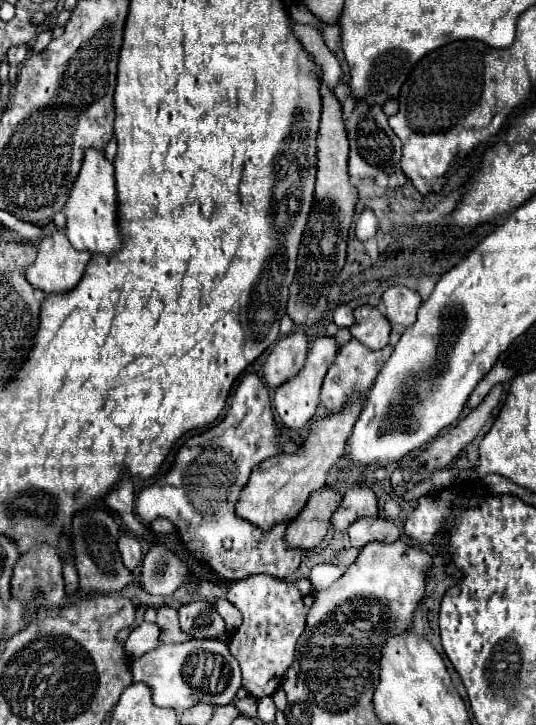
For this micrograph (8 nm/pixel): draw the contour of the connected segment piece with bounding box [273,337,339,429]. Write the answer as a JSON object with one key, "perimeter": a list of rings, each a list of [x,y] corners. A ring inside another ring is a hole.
{"perimeter":[[[319,337],[309,355],[307,355],[307,363],[303,367],[303,371],[299,375],[295,375],[295,379],[289,379],[287,383],[283,383],[281,387],[277,387],[275,391],[275,399],[273,399],[273,405],[275,405],[275,411],[277,415],[281,417],[281,421],[289,427],[289,429],[303,429],[311,419],[313,415],[317,413],[317,407],[319,407],[319,391],[321,391],[321,385],[323,385],[323,379],[325,379],[325,373],[327,369],[331,367],[331,363],[335,361],[335,355],[337,355],[339,347],[335,343],[333,337]]]}

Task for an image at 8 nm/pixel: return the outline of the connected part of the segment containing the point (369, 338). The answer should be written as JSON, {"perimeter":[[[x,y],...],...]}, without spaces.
{"perimeter":[[[363,305],[355,309],[355,325],[349,331],[365,347],[383,349],[389,343],[391,323],[377,307]]]}

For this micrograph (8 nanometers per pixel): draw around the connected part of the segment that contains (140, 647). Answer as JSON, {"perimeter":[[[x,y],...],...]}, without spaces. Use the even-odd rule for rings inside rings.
{"perimeter":[[[143,622],[137,626],[125,641],[125,651],[131,659],[139,659],[143,653],[155,649],[158,644],[159,628],[156,624]]]}

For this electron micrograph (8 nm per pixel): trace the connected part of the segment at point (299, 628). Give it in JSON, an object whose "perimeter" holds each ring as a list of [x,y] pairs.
{"perimeter":[[[251,575],[231,583],[227,589],[229,603],[243,615],[243,625],[231,635],[227,647],[241,665],[243,687],[255,699],[273,695],[279,689],[287,667],[293,663],[295,645],[305,631],[305,617],[309,611],[305,595],[313,595],[311,583],[303,583],[303,579],[287,583],[271,575]]]}

